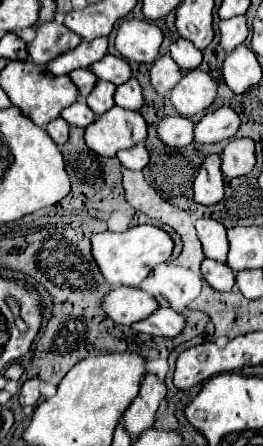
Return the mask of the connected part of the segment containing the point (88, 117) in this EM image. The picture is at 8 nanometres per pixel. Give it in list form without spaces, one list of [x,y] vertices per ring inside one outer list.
[[[74,102],[72,106],[64,108],[62,110],[62,118],[70,124],[70,126],[80,126],[80,128],[86,128],[90,122],[96,120],[96,114],[88,108],[86,102]]]

